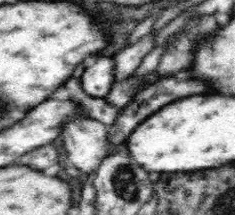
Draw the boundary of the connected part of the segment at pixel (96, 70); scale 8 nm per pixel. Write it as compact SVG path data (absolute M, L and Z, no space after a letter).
M98 57L92 67L88 67L82 75L82 88L92 97L106 97L114 83L116 83L116 72L114 72L115 61L108 57Z

